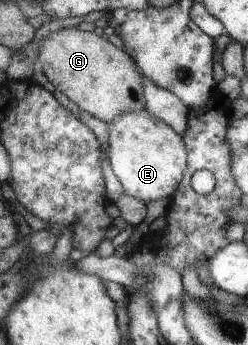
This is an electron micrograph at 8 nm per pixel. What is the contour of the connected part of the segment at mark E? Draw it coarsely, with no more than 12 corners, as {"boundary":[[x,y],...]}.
{"boundary":[[147,109],[109,126],[109,164],[124,193],[175,198],[184,137]]}

